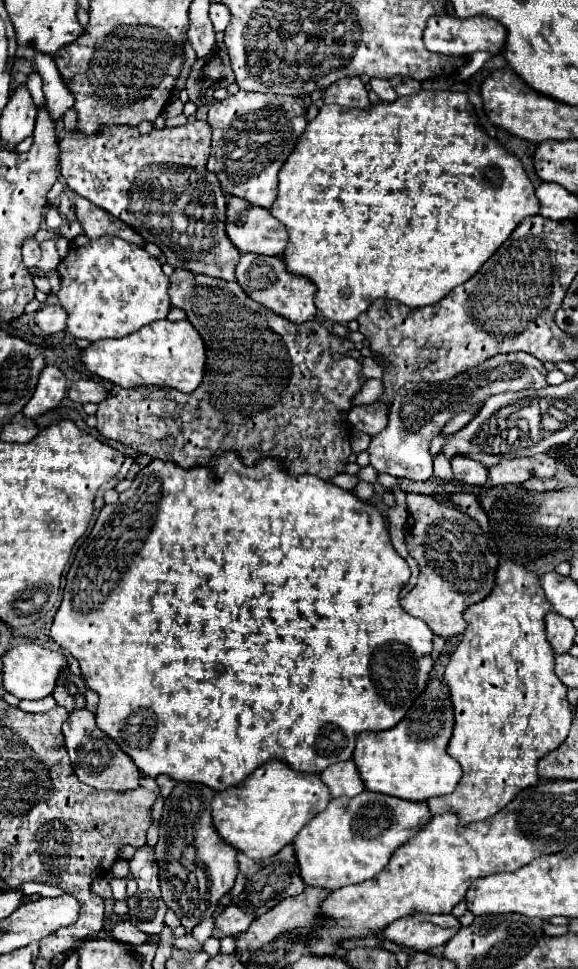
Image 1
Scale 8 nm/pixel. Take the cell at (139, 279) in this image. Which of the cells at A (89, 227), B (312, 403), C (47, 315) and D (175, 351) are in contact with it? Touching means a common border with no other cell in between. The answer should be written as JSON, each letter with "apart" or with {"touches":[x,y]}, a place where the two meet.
{"A":{"touches":[112,236]},"B":{"touches":[168,292]},"C":{"touches":[67,314]},"D":{"touches":[129,333]}}

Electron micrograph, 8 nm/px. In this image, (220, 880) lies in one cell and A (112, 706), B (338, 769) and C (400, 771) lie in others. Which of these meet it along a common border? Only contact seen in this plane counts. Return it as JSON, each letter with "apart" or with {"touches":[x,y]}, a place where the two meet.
{"A":{"touches":[199,782]},"B":"apart","C":"apart"}

